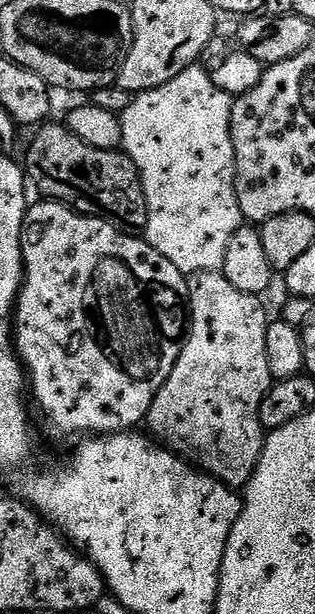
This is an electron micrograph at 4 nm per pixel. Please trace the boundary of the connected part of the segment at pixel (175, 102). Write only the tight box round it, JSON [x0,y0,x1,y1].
[120,64,244,275]

